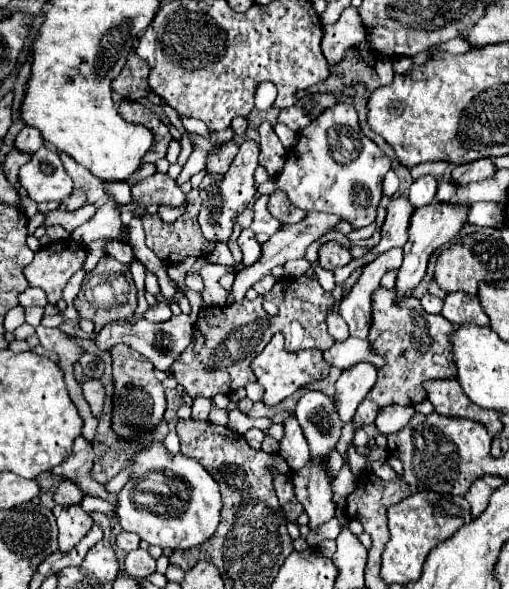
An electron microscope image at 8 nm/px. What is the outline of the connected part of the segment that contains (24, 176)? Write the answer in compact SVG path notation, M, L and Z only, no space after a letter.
M43 146L19 170L19 182L35 202L65 200L73 192L73 180L63 168L57 150Z

